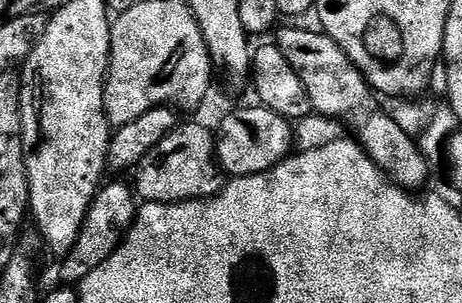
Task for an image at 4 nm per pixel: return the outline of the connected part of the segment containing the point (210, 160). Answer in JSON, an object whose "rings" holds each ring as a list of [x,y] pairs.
{"rings":[[[179,122],[177,127],[152,148],[149,153],[144,153],[140,161],[132,168],[132,190],[139,200],[148,203],[187,203],[193,199],[211,199],[219,195],[224,186],[224,175],[218,165],[218,157],[214,153],[216,135],[202,123]]]}

